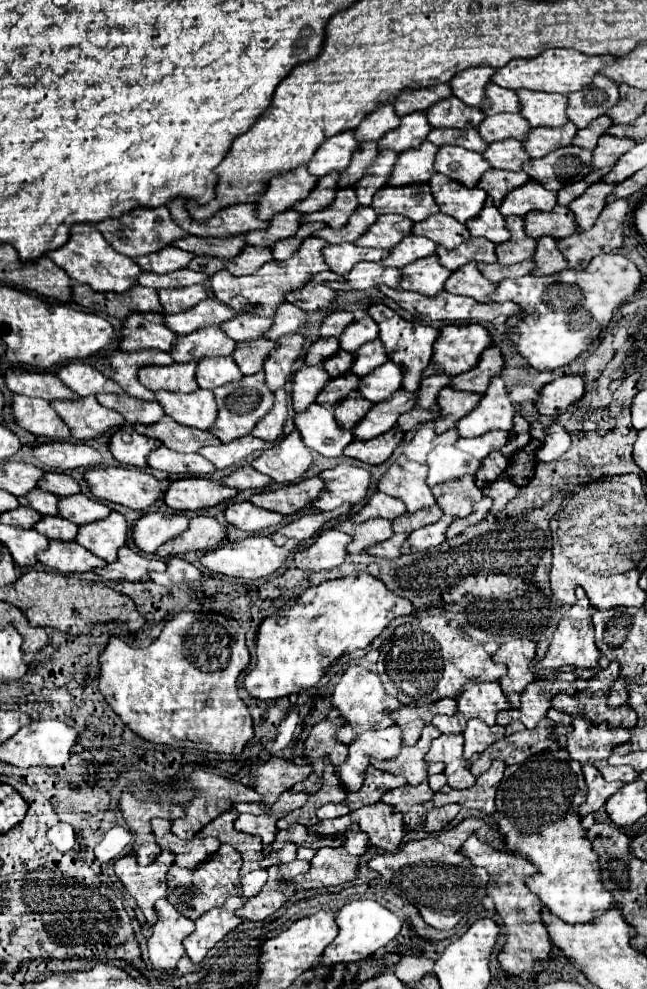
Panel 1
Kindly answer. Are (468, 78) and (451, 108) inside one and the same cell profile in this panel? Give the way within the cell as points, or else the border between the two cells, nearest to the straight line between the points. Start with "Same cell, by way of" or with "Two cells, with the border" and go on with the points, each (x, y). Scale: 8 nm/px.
Two cells, with the border (452, 94), (455, 95), (455, 97), (461, 99), (461, 101), (463, 101), (465, 105), (479, 107)

